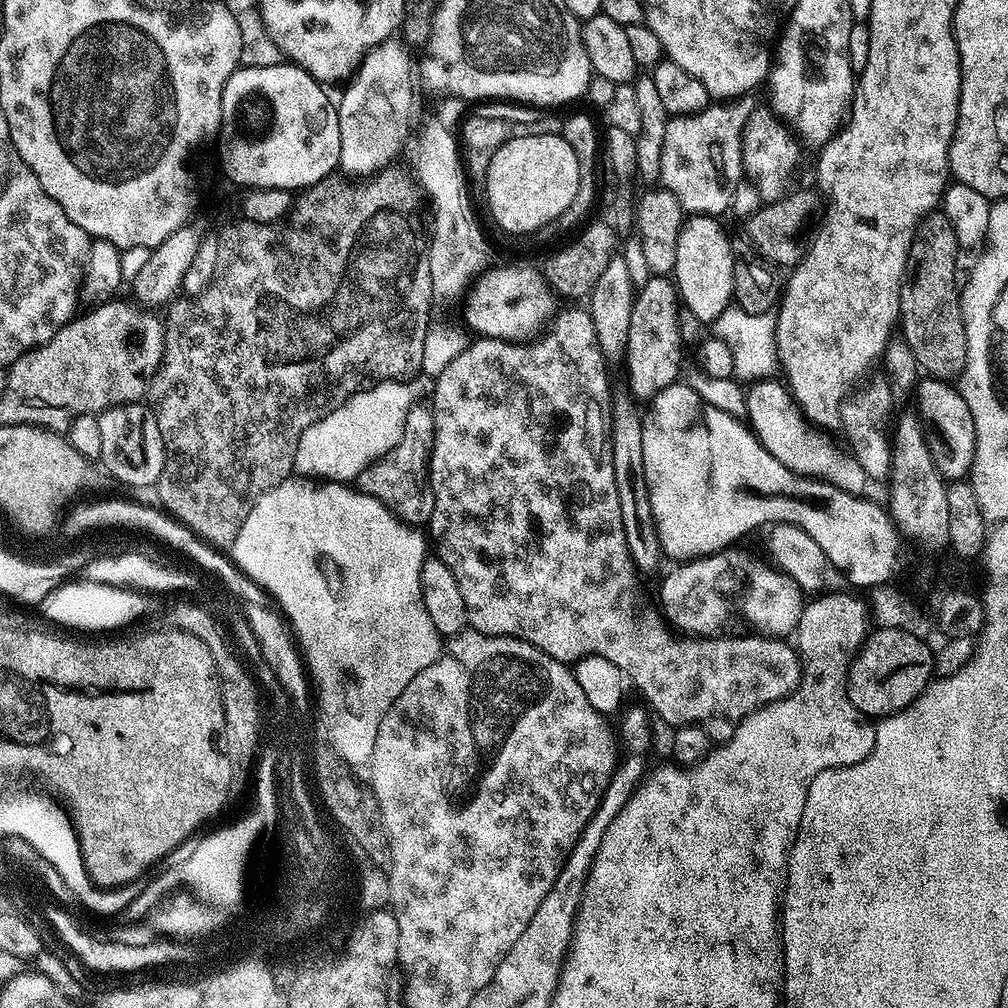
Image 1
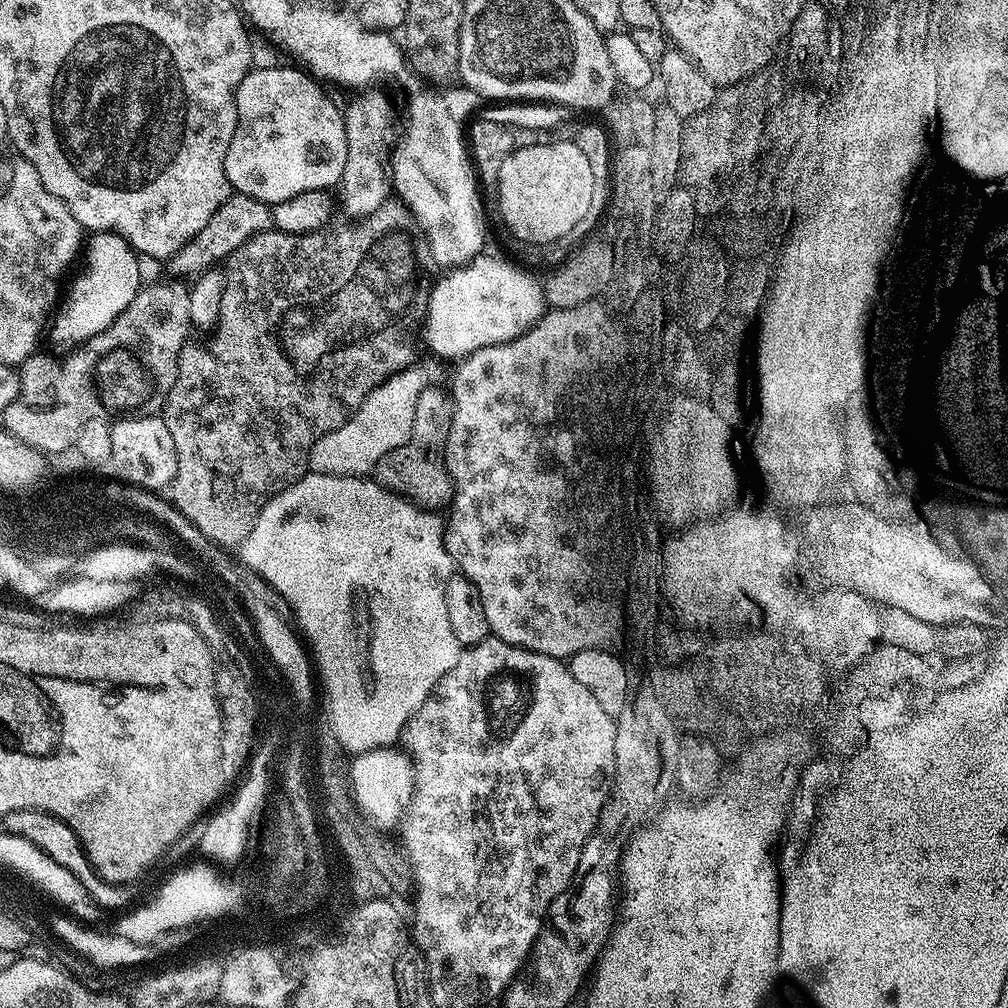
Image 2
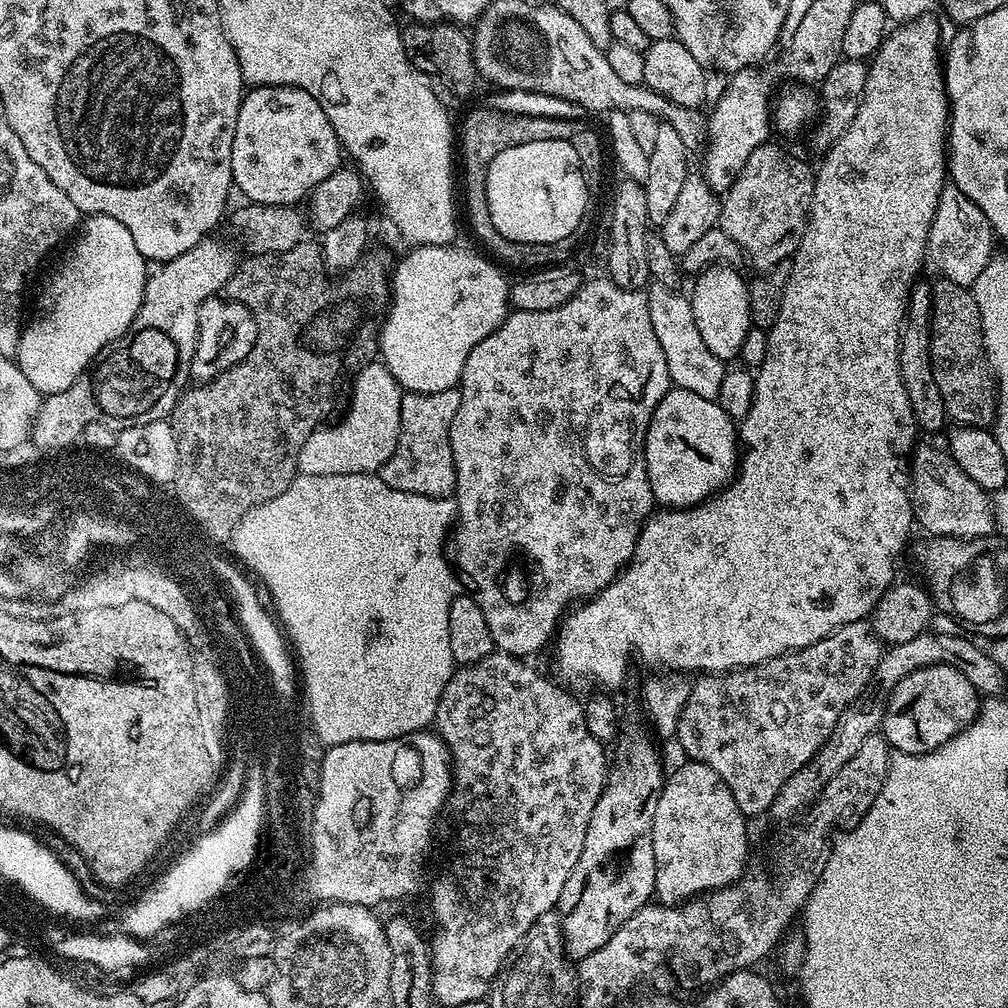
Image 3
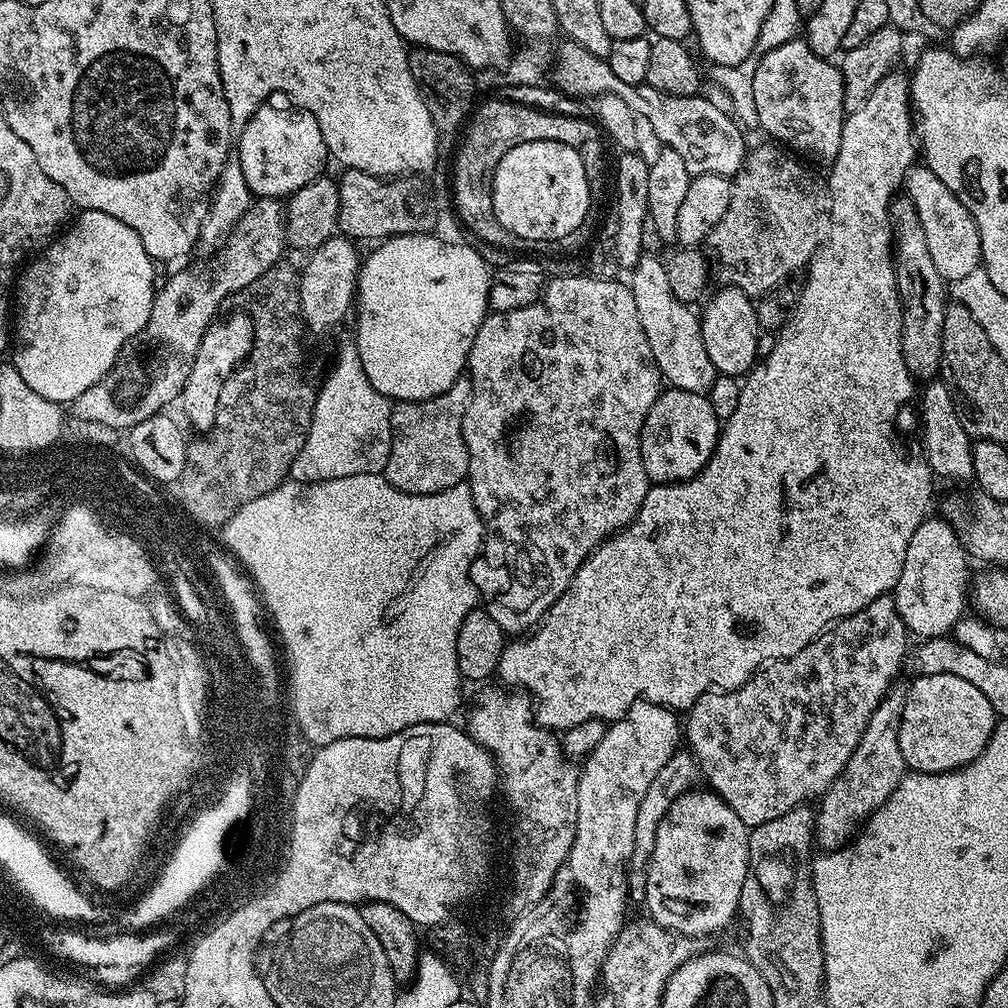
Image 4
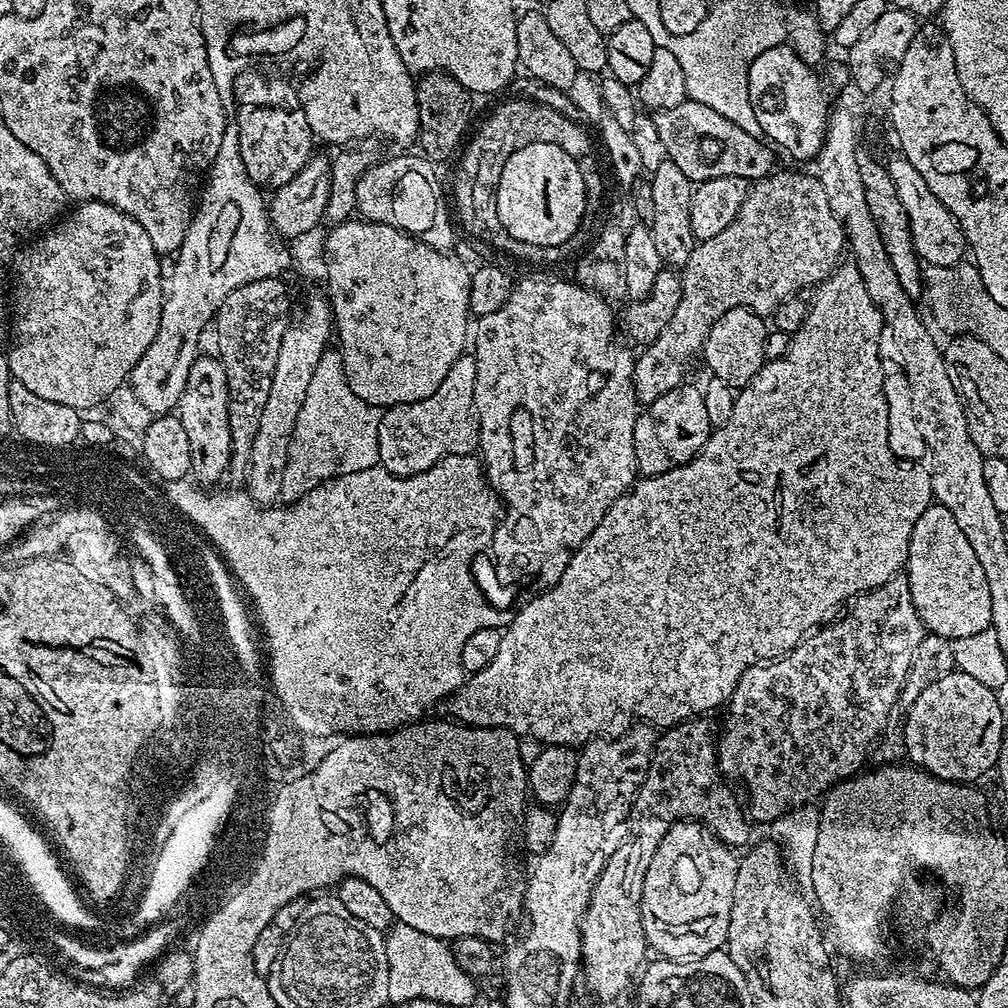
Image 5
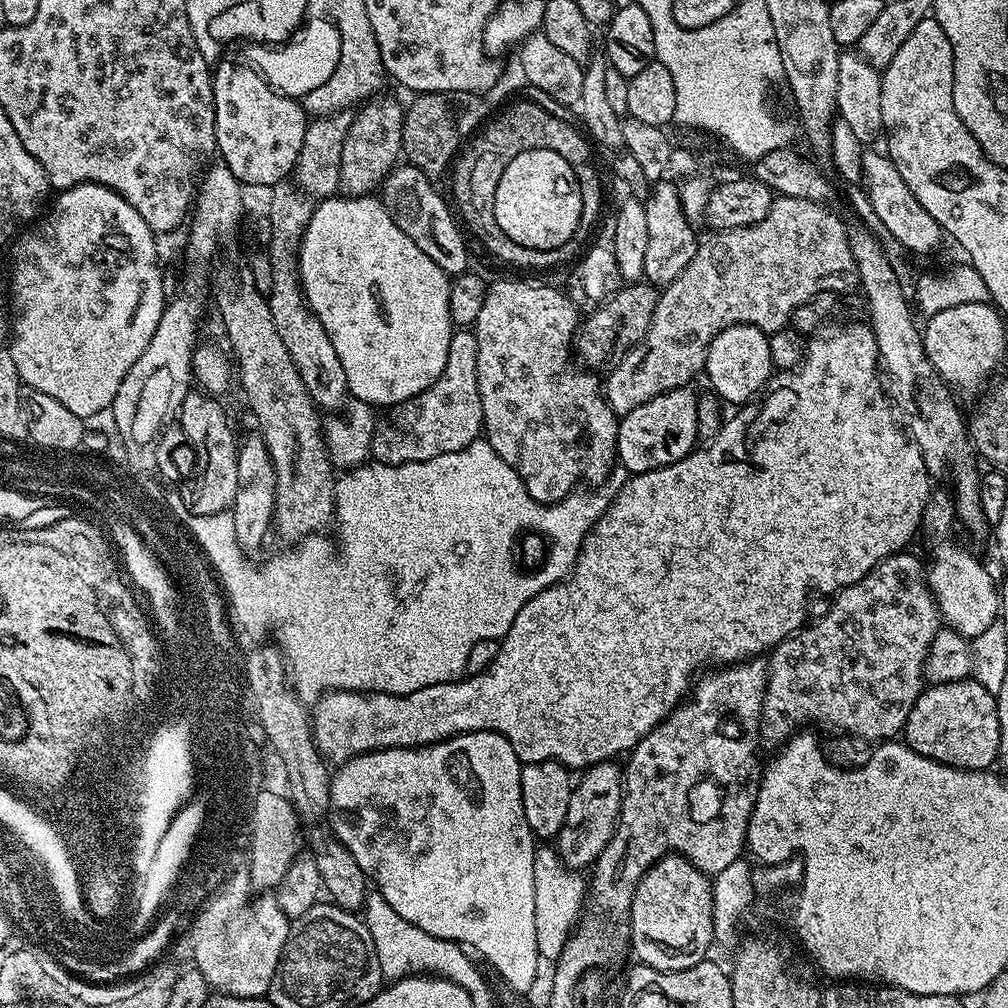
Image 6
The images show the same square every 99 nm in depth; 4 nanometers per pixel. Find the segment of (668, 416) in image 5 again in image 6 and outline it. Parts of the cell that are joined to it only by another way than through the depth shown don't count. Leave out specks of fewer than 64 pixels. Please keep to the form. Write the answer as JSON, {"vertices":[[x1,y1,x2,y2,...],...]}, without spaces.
{"vertices":[[688,386,675,388,658,398,650,398,650,402,642,402,642,406,634,406,634,410,619,417,616,454,619,463,624,463,625,473,635,474,673,464,697,447,697,393,692,390]]}

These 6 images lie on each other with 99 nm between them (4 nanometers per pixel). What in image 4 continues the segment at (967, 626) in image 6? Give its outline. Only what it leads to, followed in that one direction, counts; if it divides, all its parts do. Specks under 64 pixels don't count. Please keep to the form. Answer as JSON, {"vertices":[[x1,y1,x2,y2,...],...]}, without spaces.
{"vertices":[[925,518,906,546,906,562,894,589,896,609,909,633,916,638,947,636,965,615,970,600,970,557,956,529,947,519]]}

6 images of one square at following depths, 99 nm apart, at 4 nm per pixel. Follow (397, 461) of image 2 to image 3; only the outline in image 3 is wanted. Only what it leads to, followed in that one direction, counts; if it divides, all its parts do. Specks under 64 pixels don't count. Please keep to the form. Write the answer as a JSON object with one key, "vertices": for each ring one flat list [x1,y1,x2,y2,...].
{"vertices":[[459,387,434,394,404,392,400,397,400,437,394,454,379,475,386,486,410,494,432,496,435,500,451,497,456,491,456,471,450,450,450,426,460,405]]}

